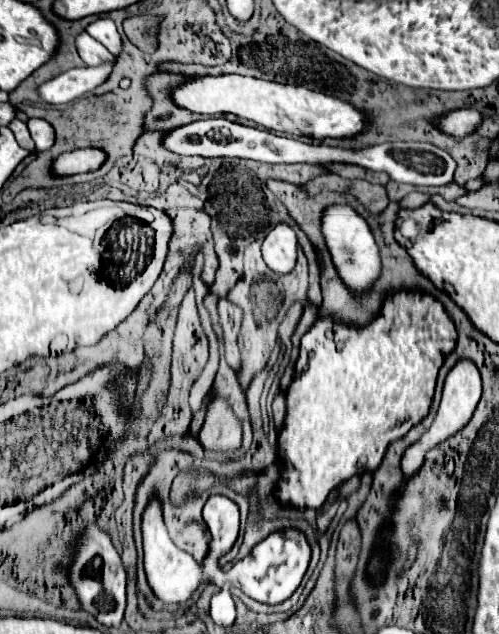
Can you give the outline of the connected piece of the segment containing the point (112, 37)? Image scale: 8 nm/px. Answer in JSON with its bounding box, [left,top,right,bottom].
[87,18,123,58]

